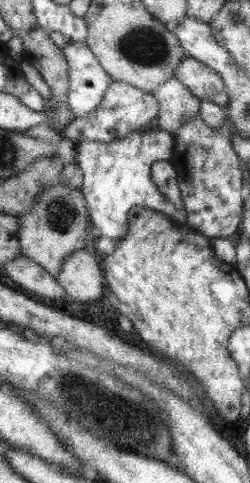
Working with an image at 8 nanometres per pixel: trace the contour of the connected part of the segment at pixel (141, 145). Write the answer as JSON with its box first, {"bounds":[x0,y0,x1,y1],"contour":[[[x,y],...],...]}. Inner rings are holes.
{"bounds":[75,128,188,243],"contour":[[[147,128],[108,143],[87,138],[75,143],[77,164],[83,172],[83,188],[80,191],[87,202],[89,219],[102,236],[108,236],[115,243],[123,239],[129,231],[129,212],[137,206],[161,212],[180,228],[188,228],[187,214],[158,190],[151,177],[151,166],[155,162],[168,161],[173,157],[173,133]]]}

